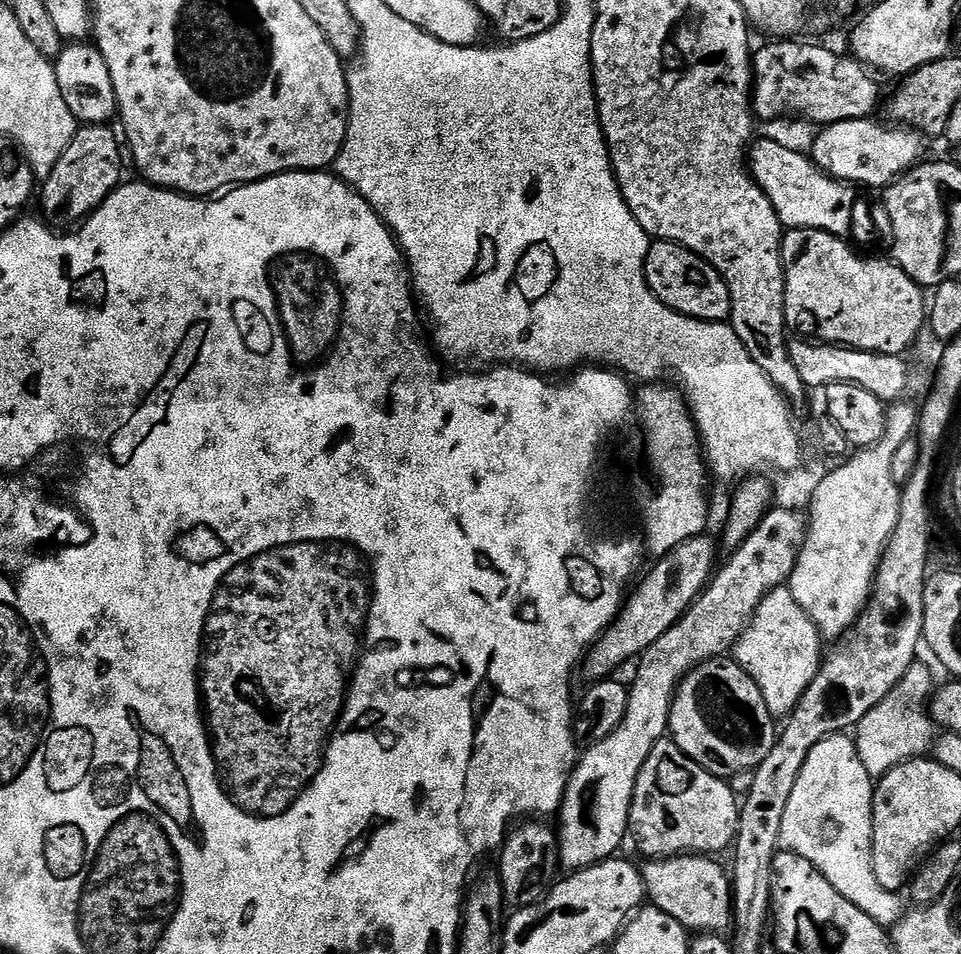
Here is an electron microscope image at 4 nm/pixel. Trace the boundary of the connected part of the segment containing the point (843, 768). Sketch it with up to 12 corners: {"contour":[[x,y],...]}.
{"contour":[[851,735],[806,758],[780,847],[885,930],[878,886],[872,793]]}

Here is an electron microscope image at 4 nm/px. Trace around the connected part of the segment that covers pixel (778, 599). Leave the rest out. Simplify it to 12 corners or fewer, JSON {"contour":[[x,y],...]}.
{"contour":[[781,586],[736,639],[734,659],[787,718],[826,652]]}

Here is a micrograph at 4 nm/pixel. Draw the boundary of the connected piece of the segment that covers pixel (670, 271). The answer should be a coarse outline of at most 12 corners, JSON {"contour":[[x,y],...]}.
{"contour":[[653,241],[644,277],[654,296],[696,320],[725,323],[732,299],[712,264]]}

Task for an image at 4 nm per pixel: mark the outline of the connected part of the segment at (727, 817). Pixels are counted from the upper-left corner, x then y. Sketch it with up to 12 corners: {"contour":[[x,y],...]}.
{"contour":[[656,743],[628,815],[648,858],[727,853],[731,783]]}

